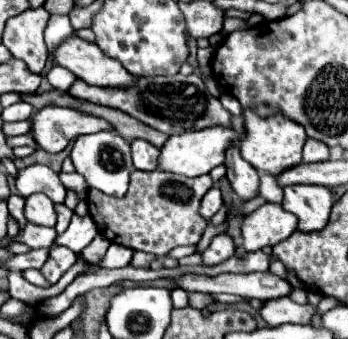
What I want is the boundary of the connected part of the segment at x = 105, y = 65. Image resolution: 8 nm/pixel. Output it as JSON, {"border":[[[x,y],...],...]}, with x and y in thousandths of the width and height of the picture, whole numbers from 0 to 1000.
{"border":[[[218,103],[195,109],[161,150],[155,186],[201,204],[224,233],[282,257],[379,257],[391,221],[368,221],[351,186],[310,174],[270,127],[253,127]]]}

